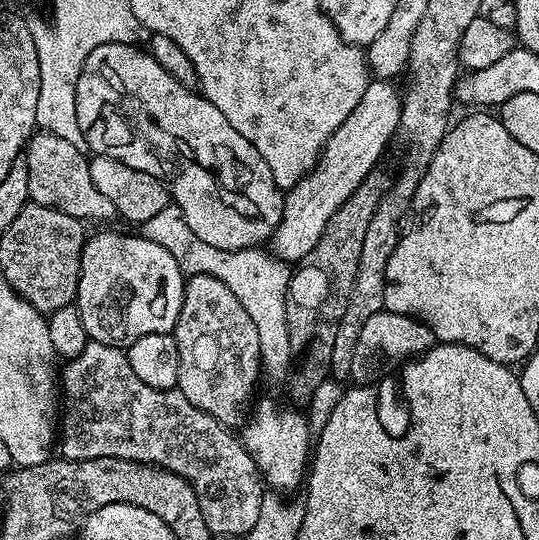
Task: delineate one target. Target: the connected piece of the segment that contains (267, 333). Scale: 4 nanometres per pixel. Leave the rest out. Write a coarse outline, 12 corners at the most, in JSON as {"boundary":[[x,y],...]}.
{"boundary":[[171,202],[140,226],[183,275],[216,276],[260,336],[272,380],[290,368],[291,267],[259,247],[215,248]]}

